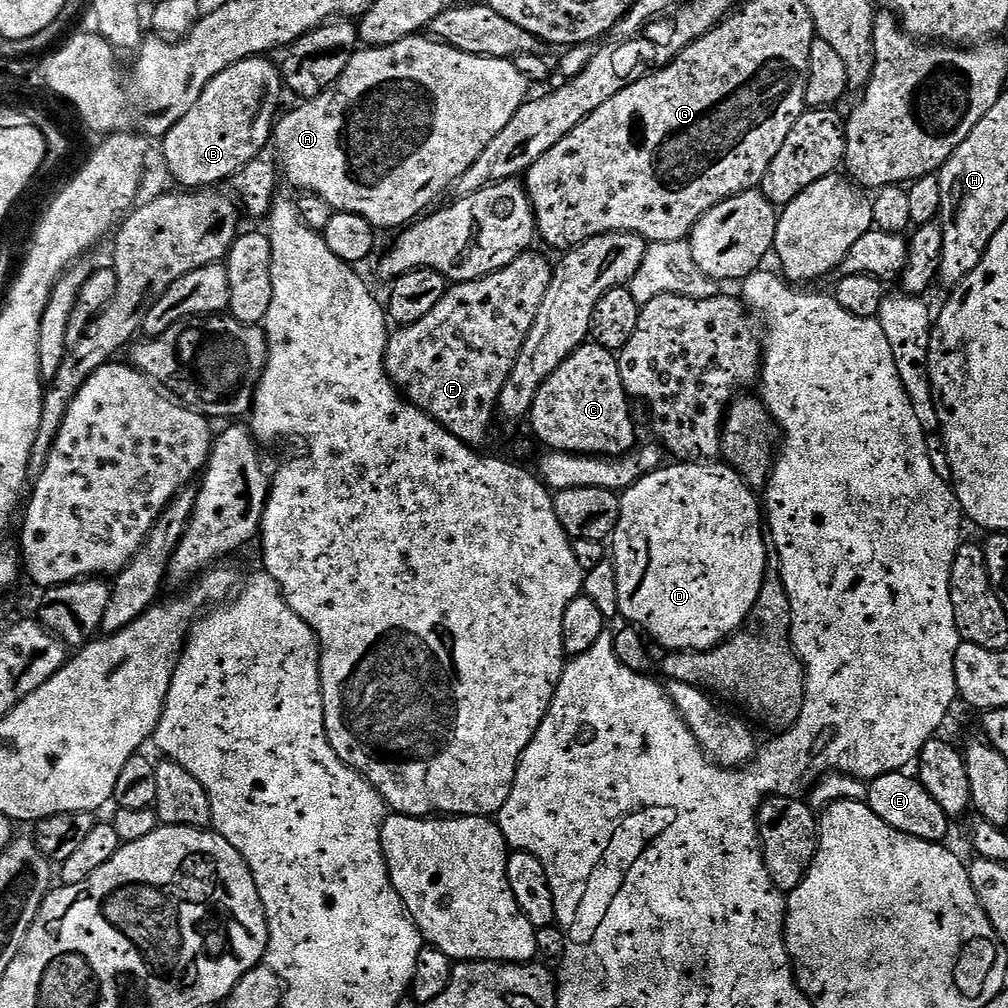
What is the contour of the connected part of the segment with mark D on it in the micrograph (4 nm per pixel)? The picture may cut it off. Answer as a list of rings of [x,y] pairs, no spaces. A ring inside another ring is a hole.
[[[672,462],[672,465],[661,466],[656,471],[651,472],[649,476],[643,476],[634,486],[624,489],[620,496],[620,517],[618,518],[618,526],[613,530],[610,537],[610,559],[613,564],[616,565],[616,573],[618,574],[618,606],[620,607],[620,616],[623,617],[629,625],[635,626],[641,633],[653,636],[658,643],[661,644],[661,649],[669,652],[703,652],[708,648],[716,648],[723,640],[728,639],[729,636],[735,634],[735,632],[744,624],[744,621],[749,616],[753,615],[756,603],[760,600],[760,591],[764,588],[764,571],[768,568],[768,552],[770,556],[770,548],[766,543],[766,528],[762,523],[762,504],[756,501],[757,493],[753,489],[749,488],[748,484],[742,479],[732,468],[729,468],[727,464],[723,462]]]

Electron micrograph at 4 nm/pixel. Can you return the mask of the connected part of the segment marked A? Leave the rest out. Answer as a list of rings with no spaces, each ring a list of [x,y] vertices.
[[[424,34],[407,36],[402,42],[394,42],[390,46],[381,48],[361,47],[350,58],[346,70],[322,94],[318,94],[312,100],[297,103],[293,112],[288,112],[279,117],[274,125],[274,148],[276,144],[276,160],[284,171],[284,176],[299,191],[304,194],[311,194],[318,198],[326,198],[332,209],[338,212],[349,212],[366,218],[372,227],[377,230],[383,228],[403,229],[411,225],[417,218],[423,217],[433,207],[431,205],[447,190],[448,187],[459,185],[462,174],[478,162],[478,154],[494,142],[494,137],[502,134],[506,126],[510,126],[510,118],[518,114],[524,101],[529,99],[530,85],[522,74],[518,74],[518,66],[510,60],[502,58],[490,58],[478,54],[466,54],[457,48],[451,48],[449,44],[442,44],[439,40],[433,40]]]

